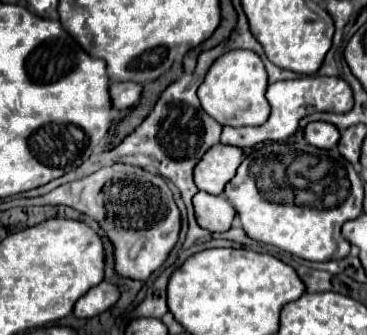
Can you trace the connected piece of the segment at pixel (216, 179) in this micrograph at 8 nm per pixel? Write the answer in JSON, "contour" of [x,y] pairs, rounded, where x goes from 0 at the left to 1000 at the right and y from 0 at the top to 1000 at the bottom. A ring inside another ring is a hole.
{"contour":[[[578,433],[529,499],[529,546],[540,564],[599,582],[610,552],[638,528],[665,451],[627,433]]]}

